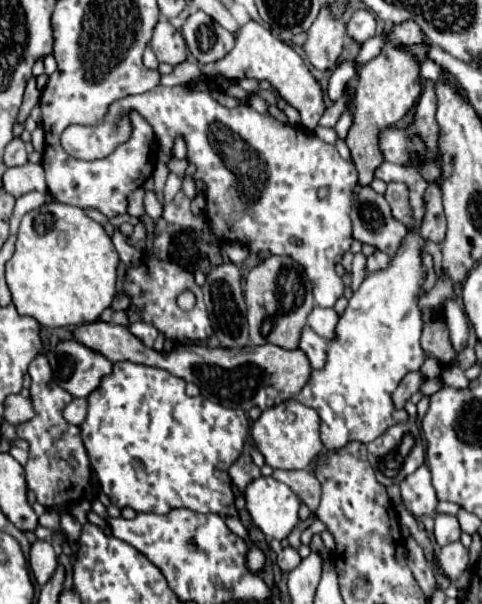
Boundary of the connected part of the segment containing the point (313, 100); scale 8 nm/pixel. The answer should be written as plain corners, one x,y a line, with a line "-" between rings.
248,21
244,27
240,27
240,31
236,33
236,45
224,59
202,67
202,79
216,75
224,75
228,79
252,77
256,81
268,81
278,91
278,95
300,113
302,127
306,127
308,131
314,131
326,109
322,87
308,71
302,57
290,45
276,39
268,29
264,29
256,21

